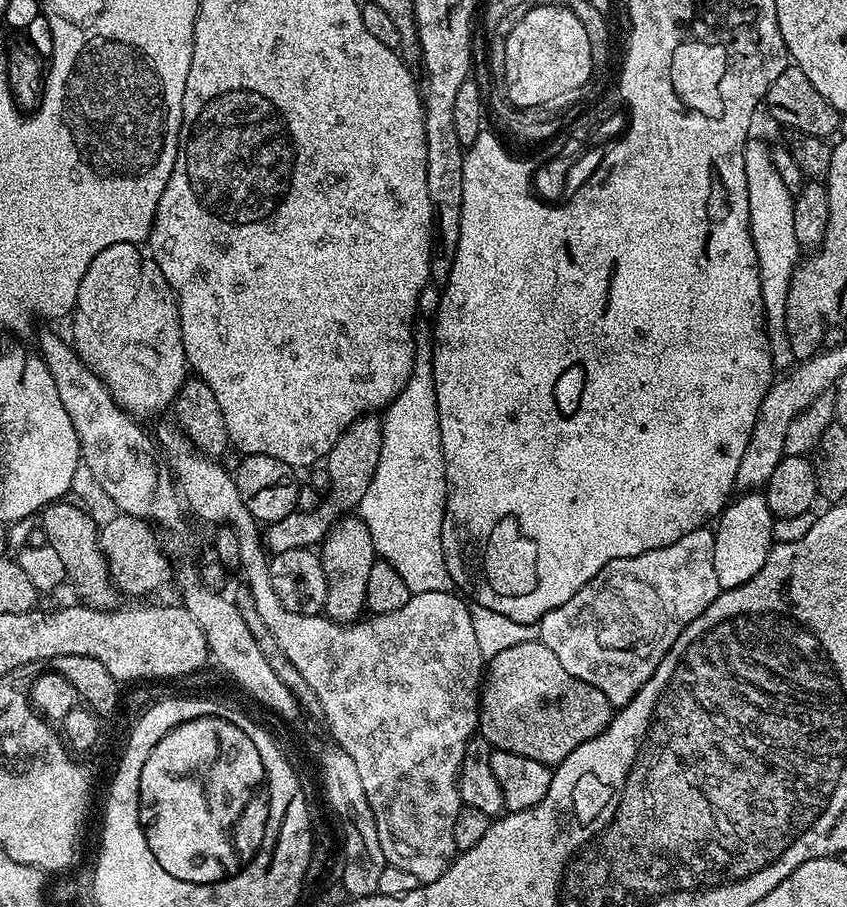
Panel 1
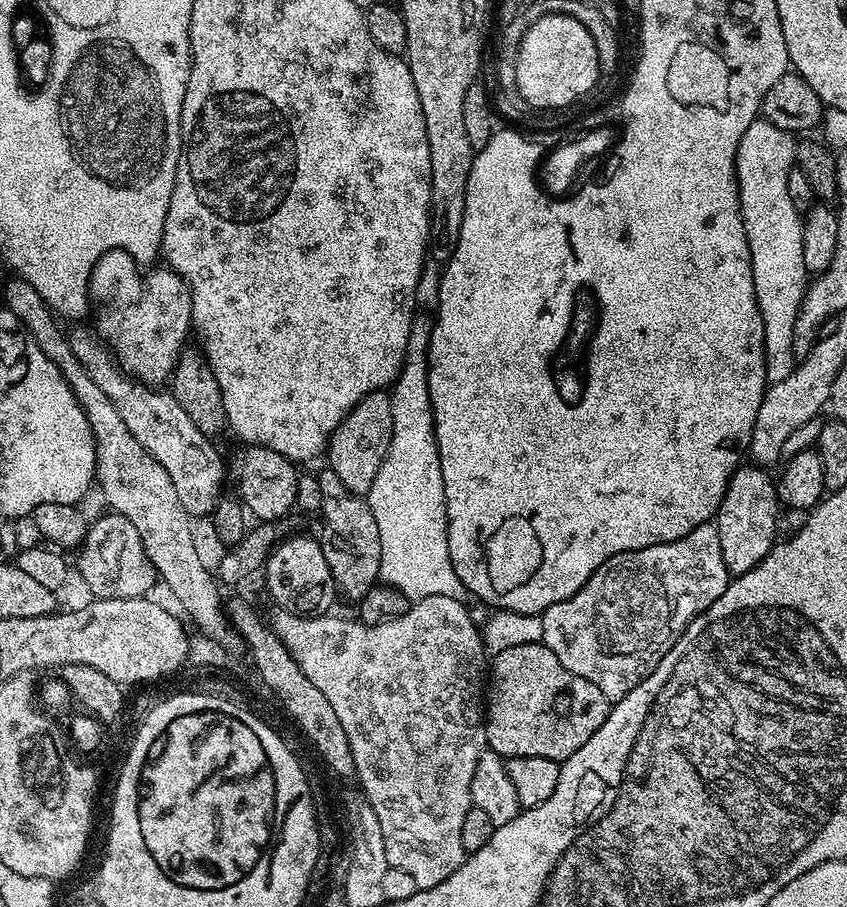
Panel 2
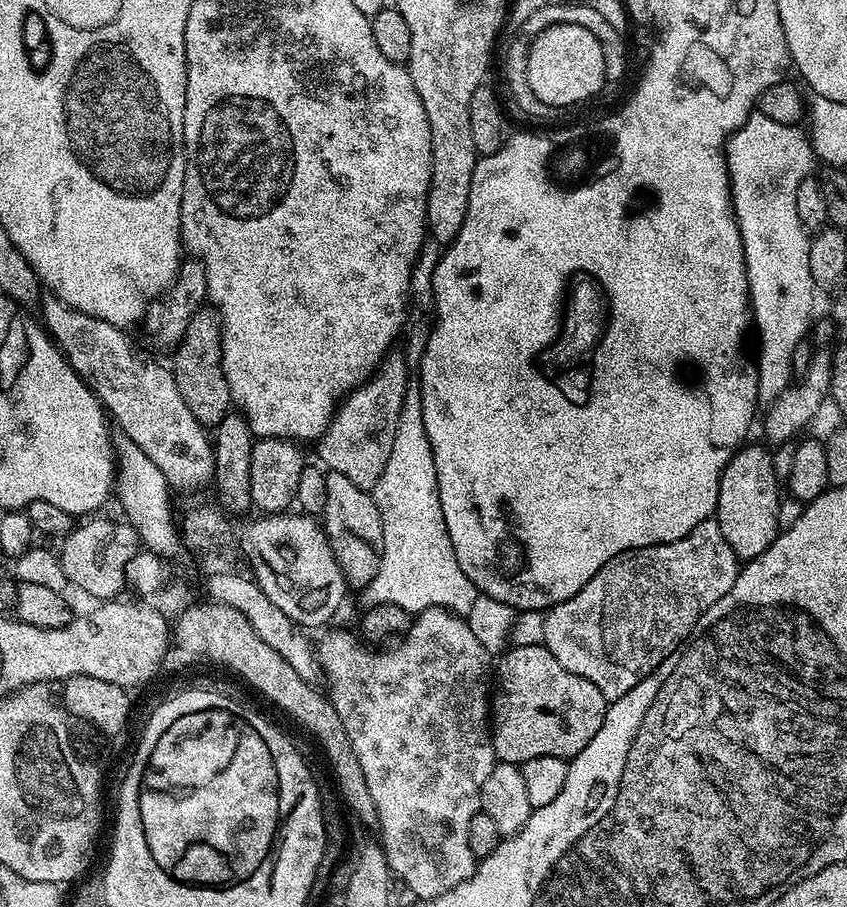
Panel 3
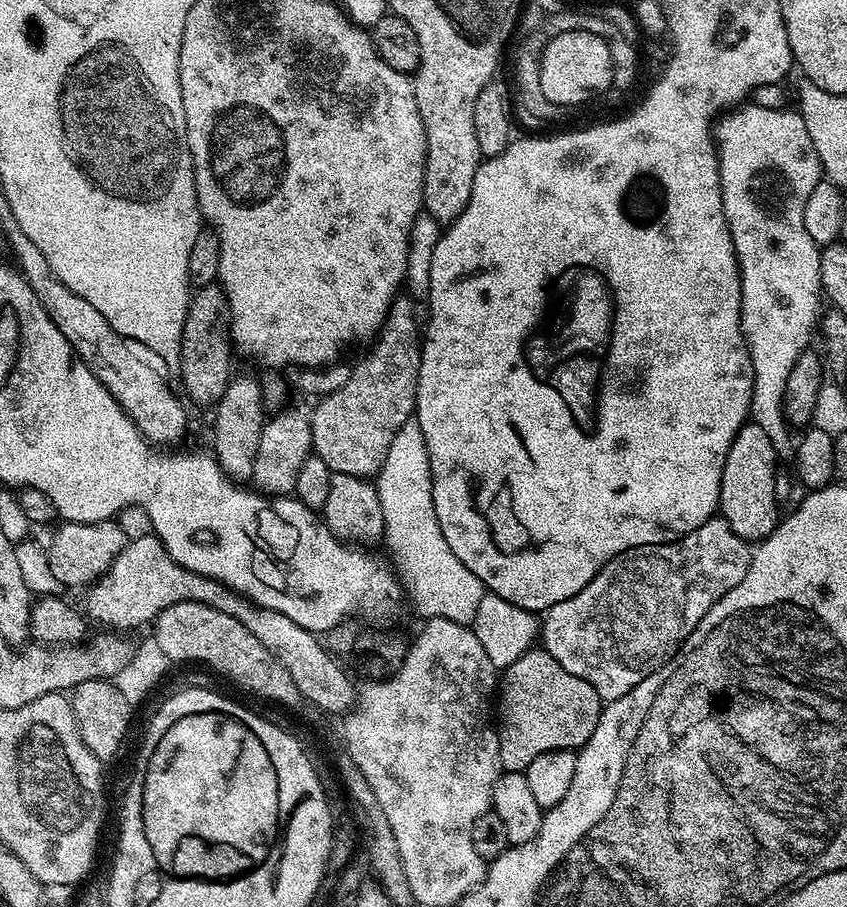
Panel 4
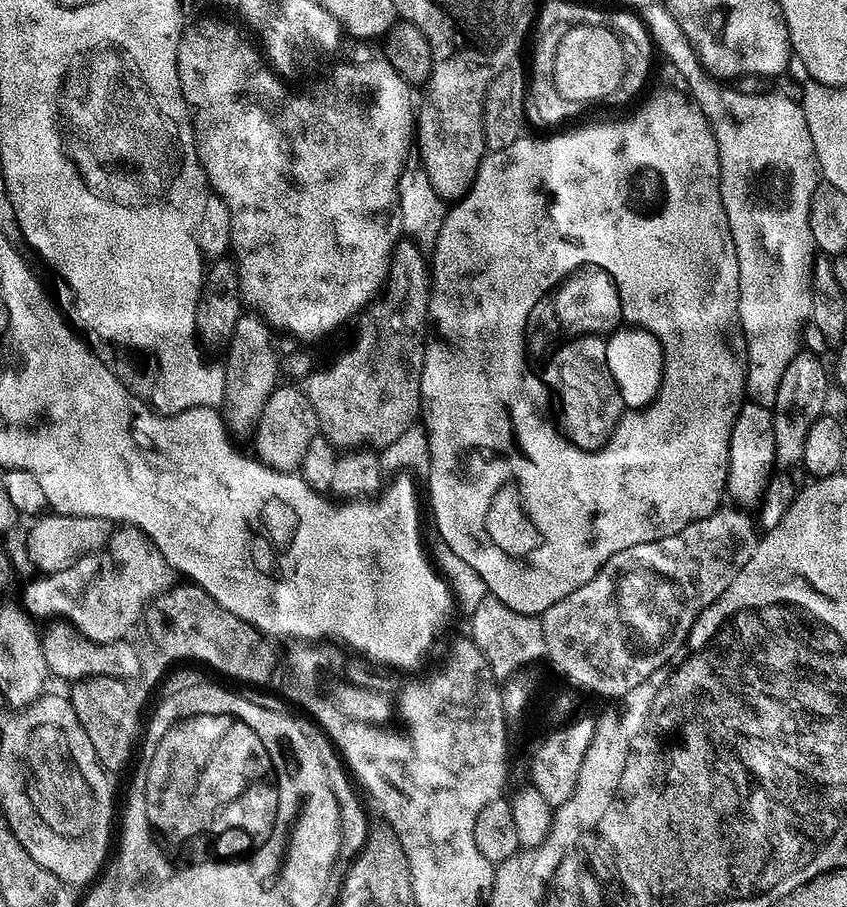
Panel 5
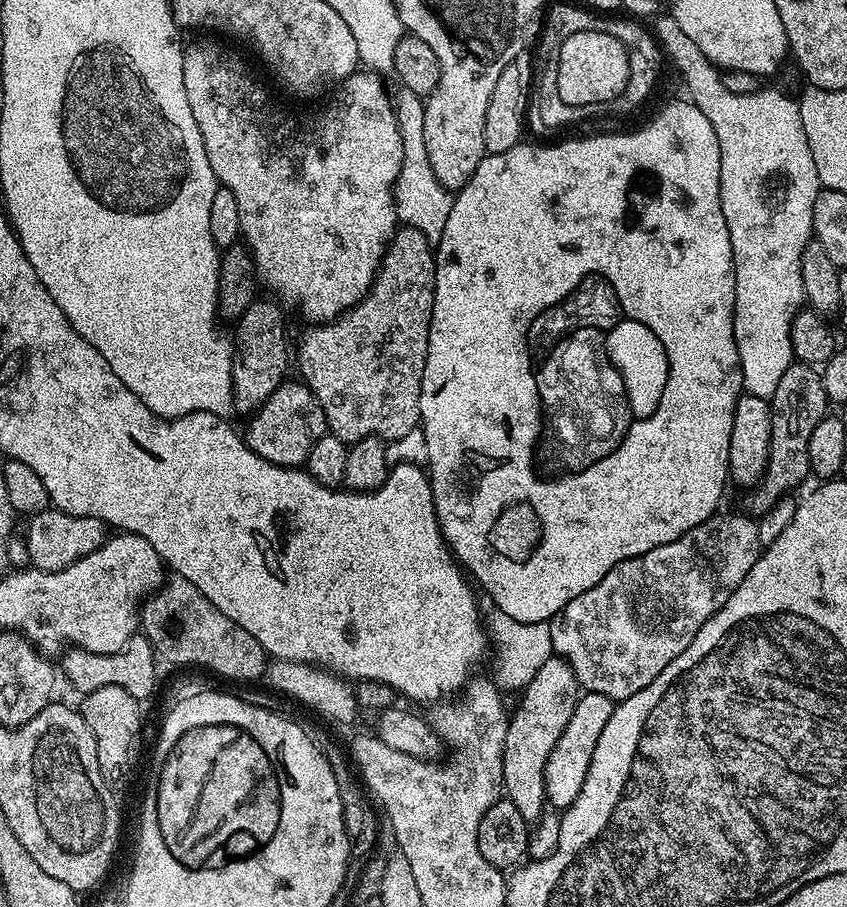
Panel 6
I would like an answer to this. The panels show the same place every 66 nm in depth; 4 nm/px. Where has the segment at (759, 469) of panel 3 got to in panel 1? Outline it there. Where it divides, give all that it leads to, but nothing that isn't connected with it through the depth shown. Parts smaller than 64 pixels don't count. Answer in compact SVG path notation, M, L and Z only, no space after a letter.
M748 490L738 496L724 505L714 528L714 570L718 570L721 589L737 588L750 582L750 578L762 570L774 543L774 517L763 491Z

